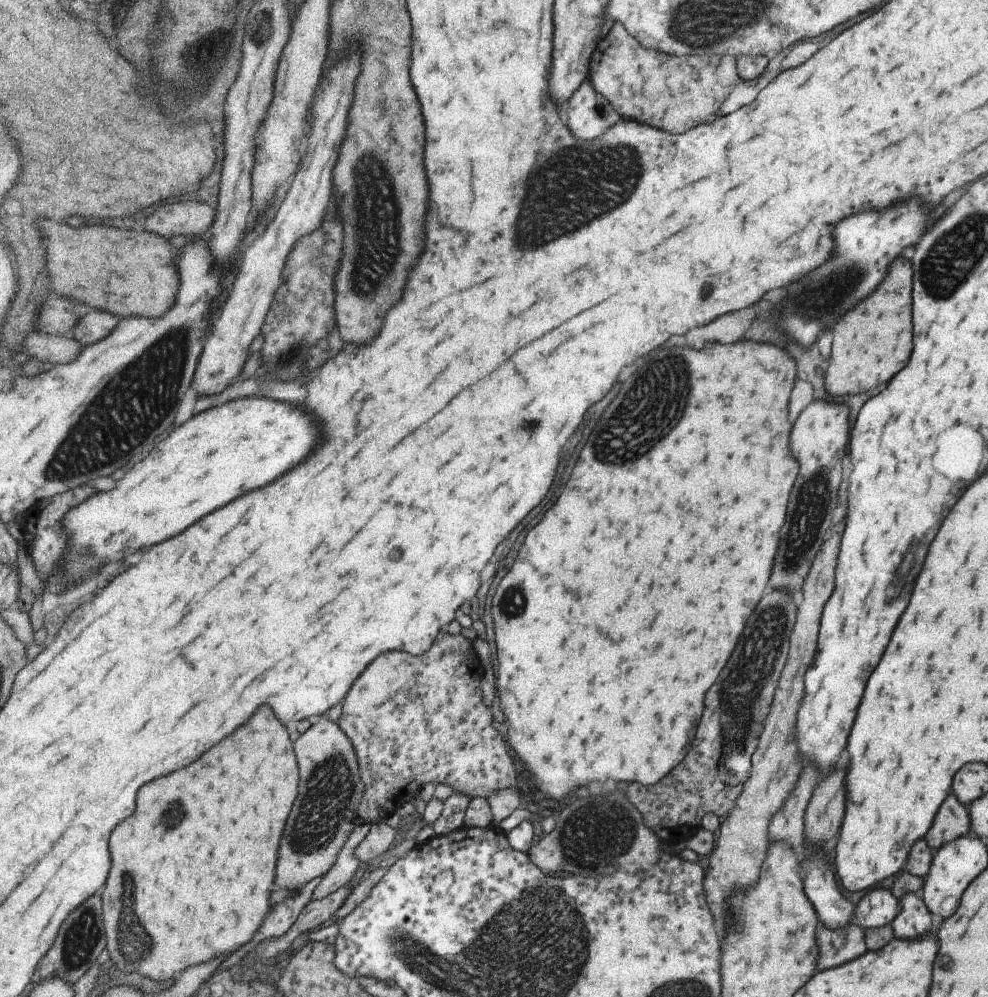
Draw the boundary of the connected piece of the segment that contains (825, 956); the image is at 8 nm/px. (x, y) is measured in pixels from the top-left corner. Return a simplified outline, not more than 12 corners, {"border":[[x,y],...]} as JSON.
{"border":[[853,922],[819,928],[817,968],[845,964],[865,952],[863,930]]}

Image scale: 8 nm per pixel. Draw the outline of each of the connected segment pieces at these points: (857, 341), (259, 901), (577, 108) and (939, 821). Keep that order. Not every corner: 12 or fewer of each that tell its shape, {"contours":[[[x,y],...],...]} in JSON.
{"contours":[[[911,266],[833,326],[831,396],[885,384],[911,354]],[[273,708],[141,788],[111,960],[171,980],[271,910],[299,764]],[[589,78],[566,113],[581,140],[599,138],[622,120]],[[945,796],[925,840],[931,852],[971,833],[968,809]]]}

